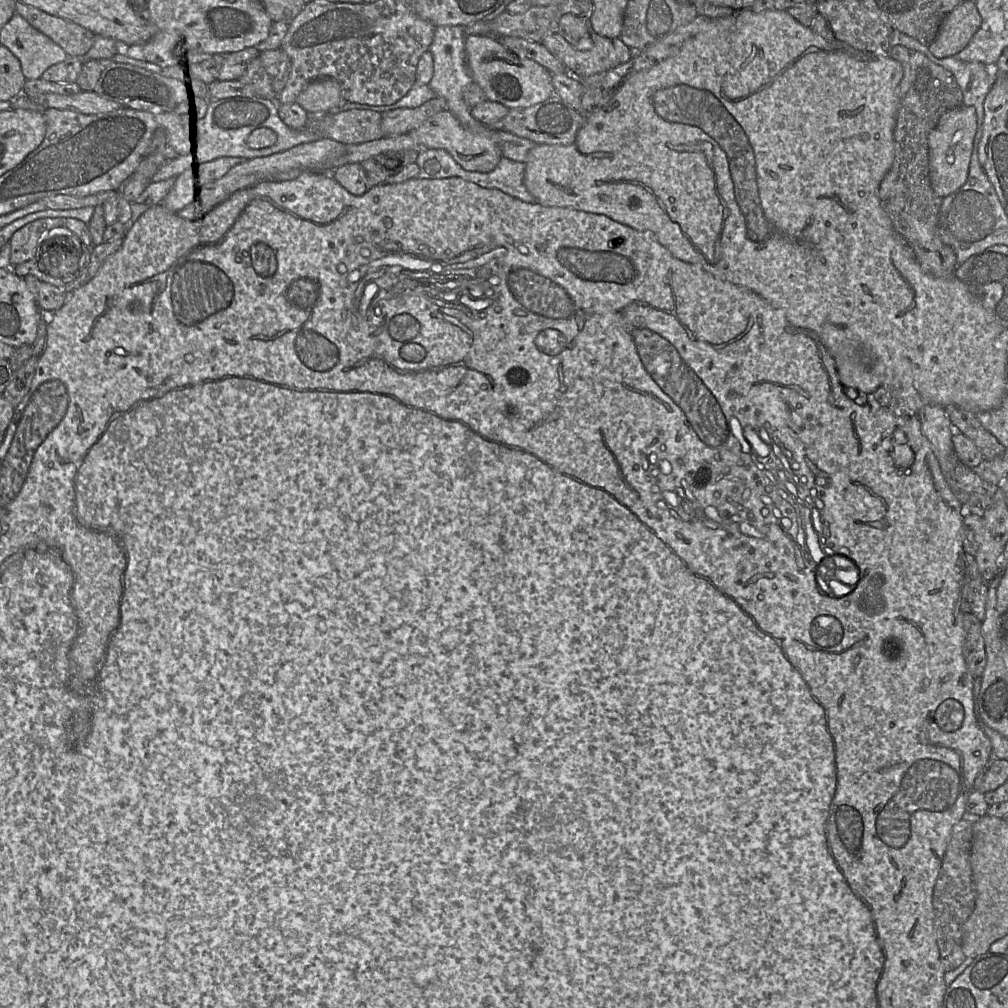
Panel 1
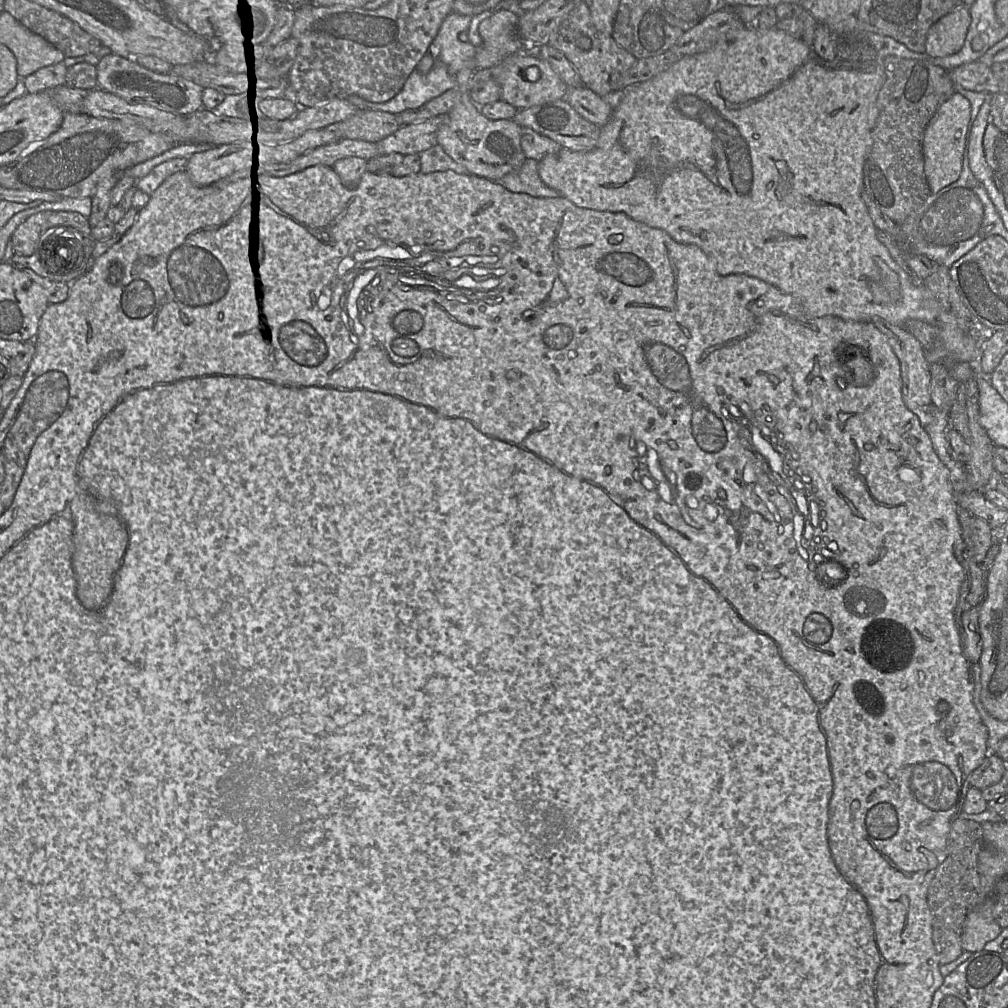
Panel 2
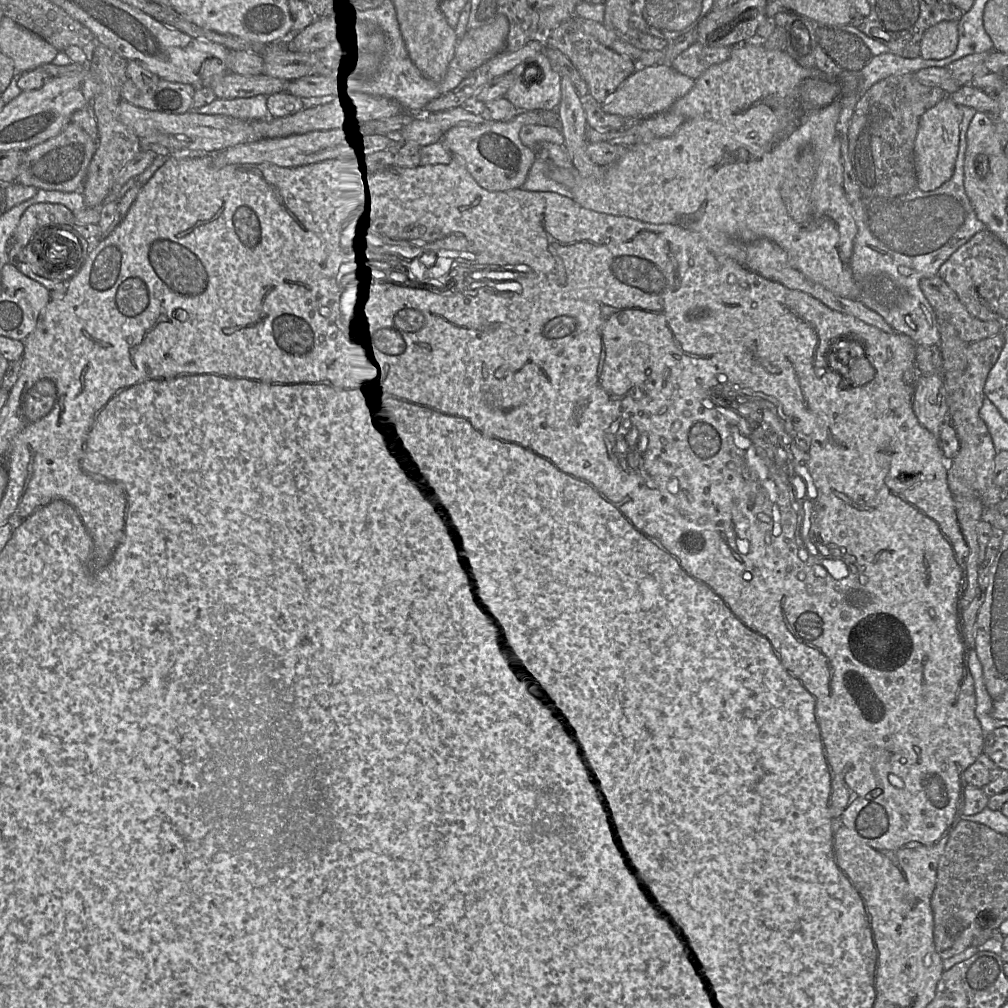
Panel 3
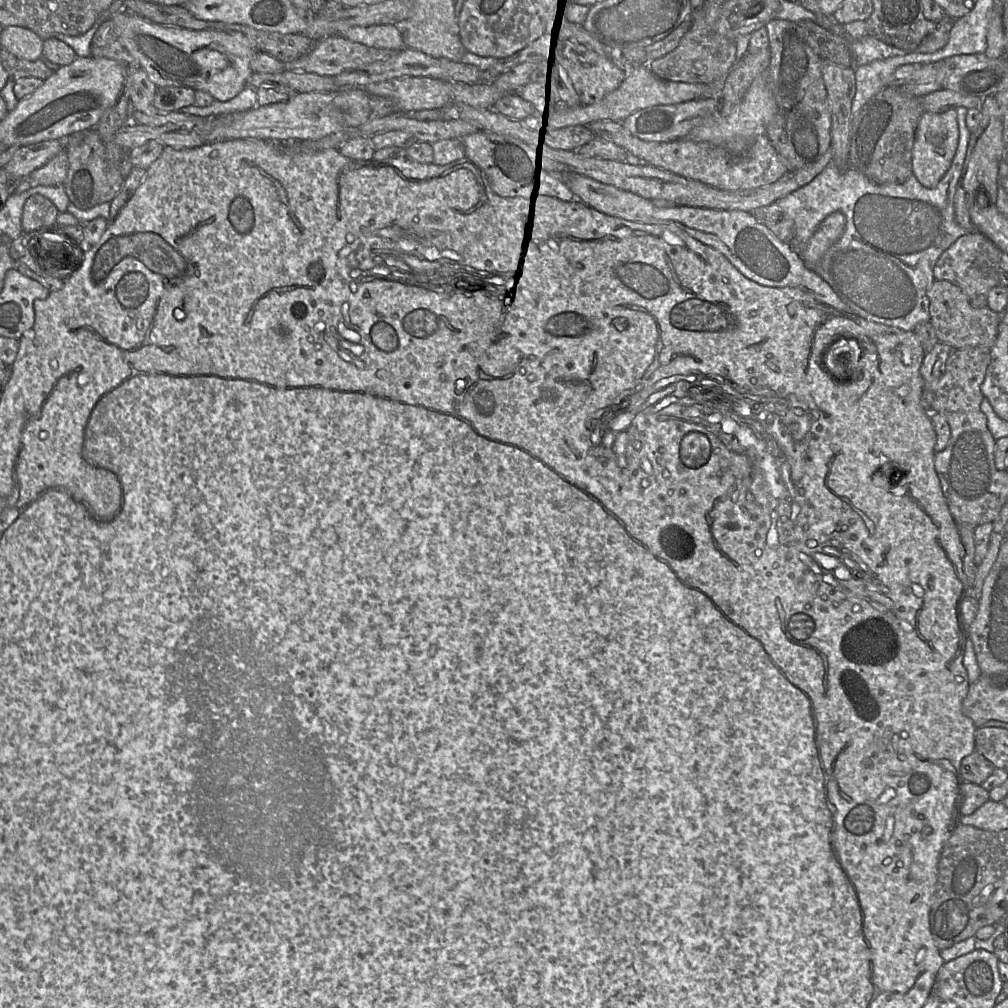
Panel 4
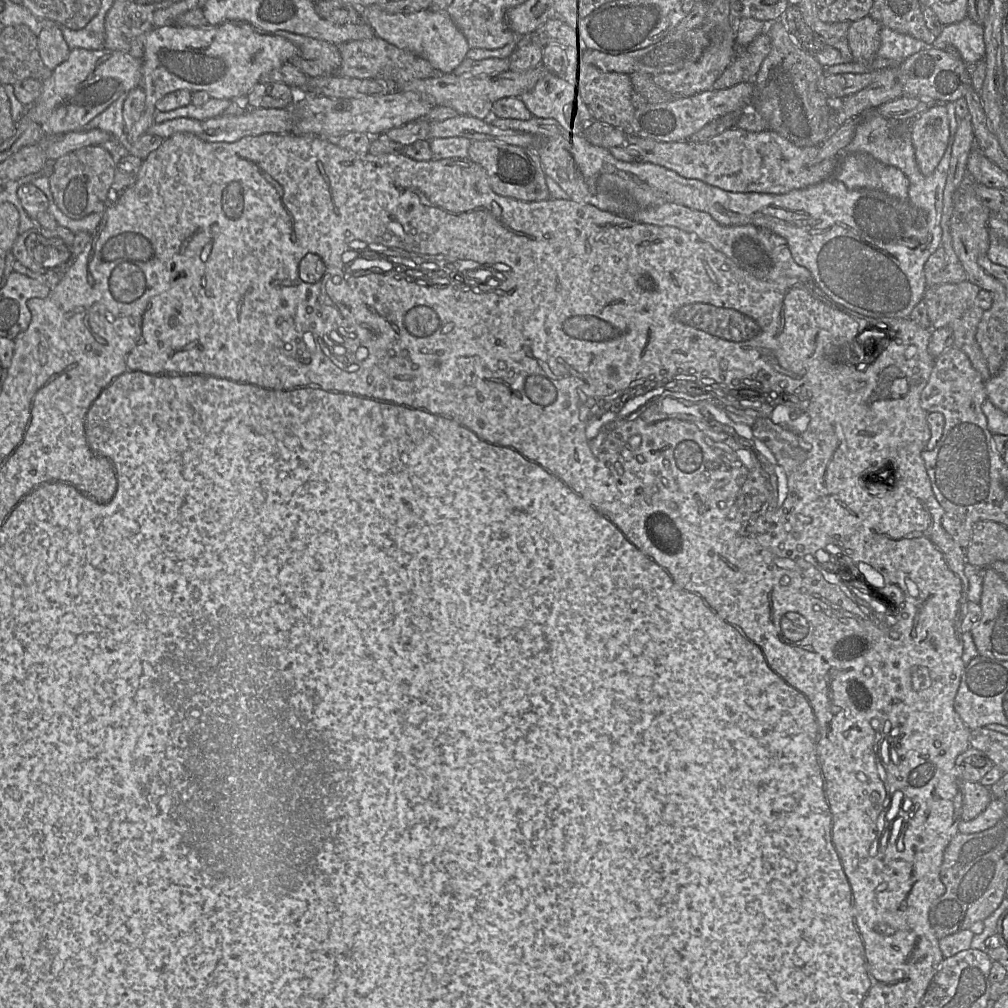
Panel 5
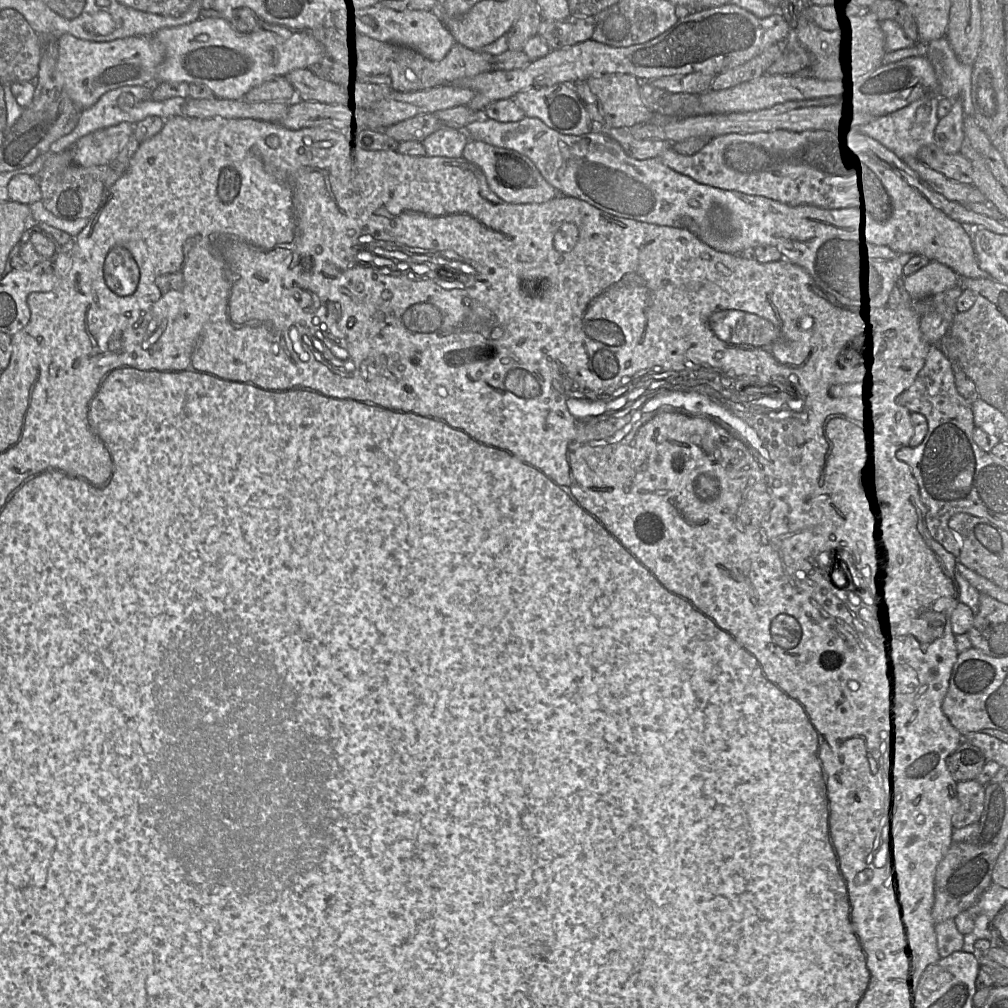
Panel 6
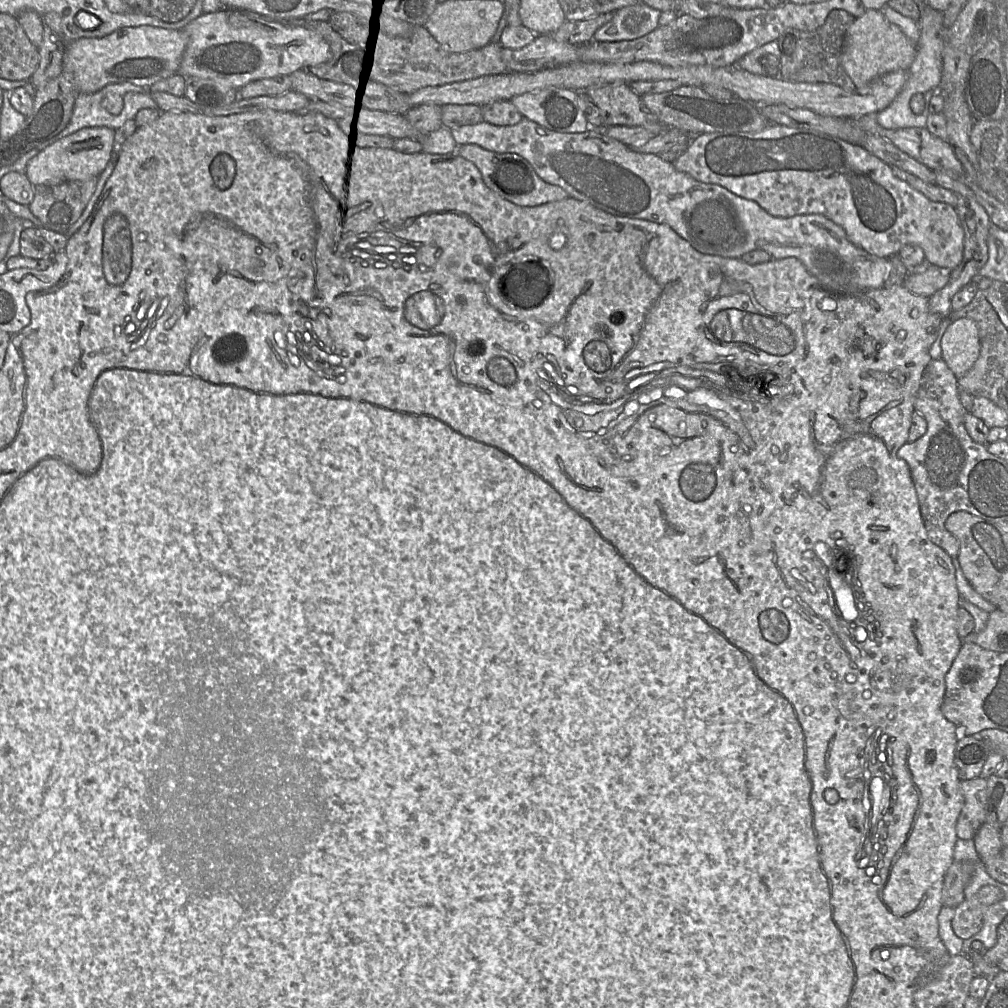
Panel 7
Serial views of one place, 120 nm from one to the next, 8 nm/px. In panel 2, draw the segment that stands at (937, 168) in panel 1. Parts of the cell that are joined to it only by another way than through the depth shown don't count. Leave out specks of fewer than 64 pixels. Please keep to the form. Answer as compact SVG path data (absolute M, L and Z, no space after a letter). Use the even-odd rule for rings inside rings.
M958 92L954 93L938 108L928 123L923 136L922 152L924 173L932 193L939 192L960 177L970 126L970 102Z

